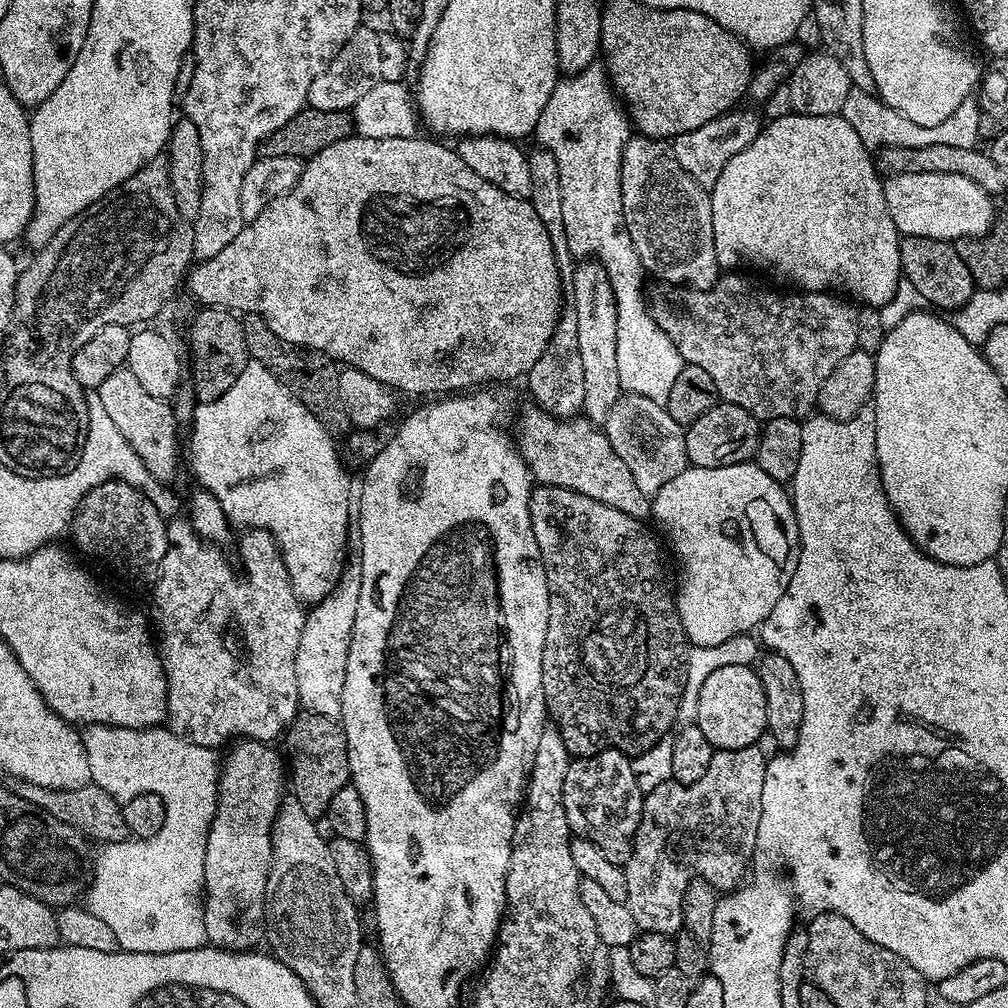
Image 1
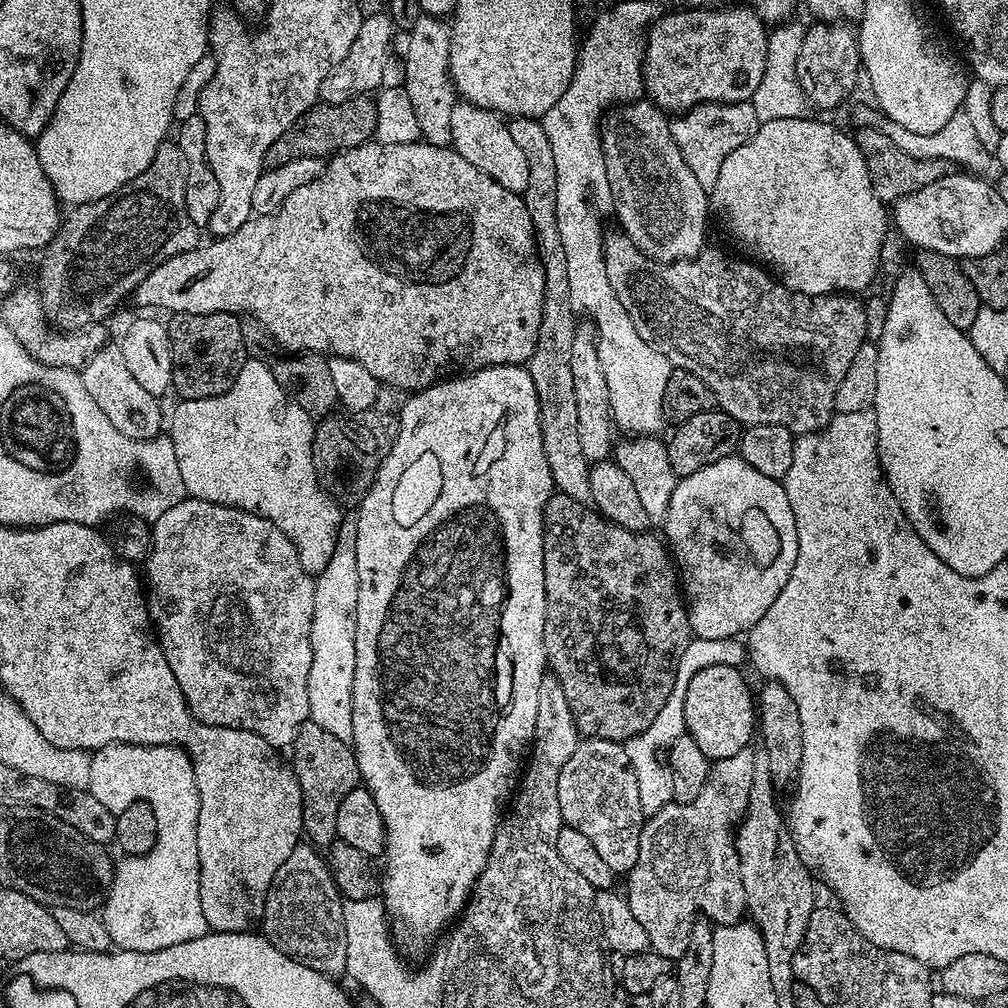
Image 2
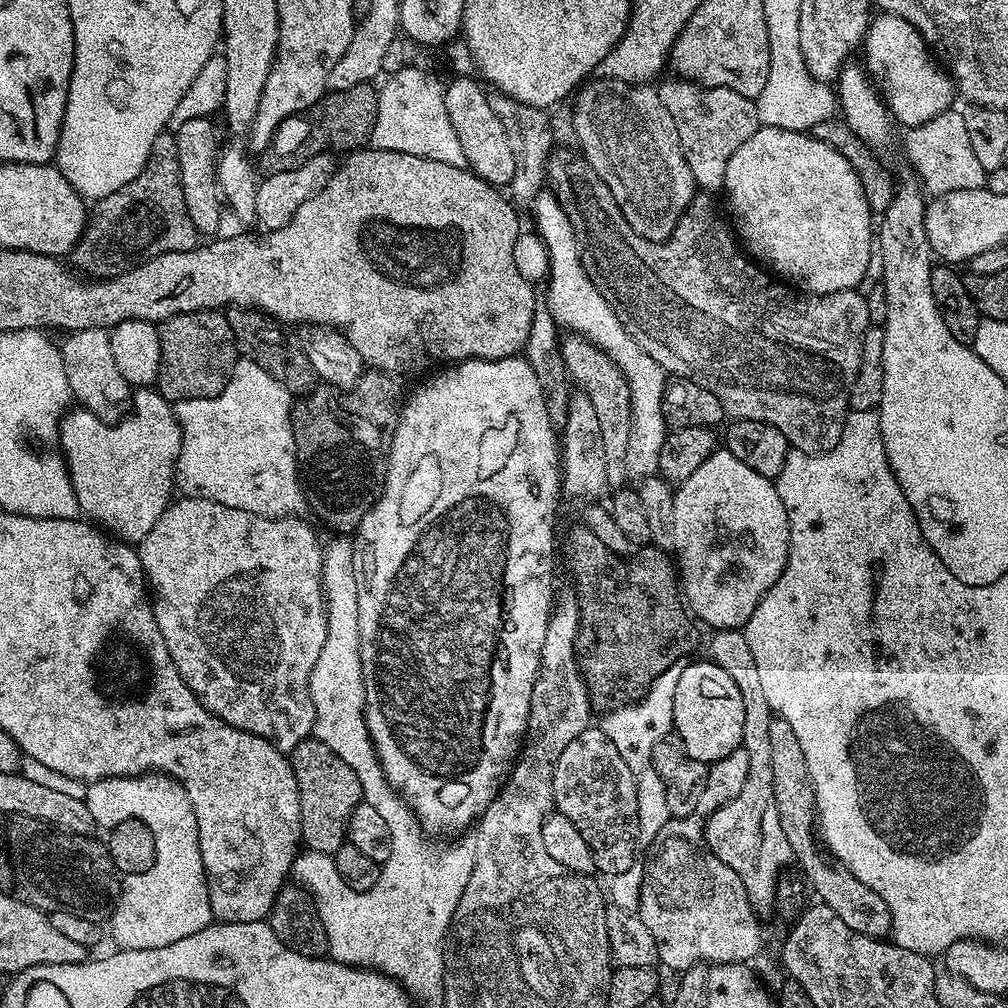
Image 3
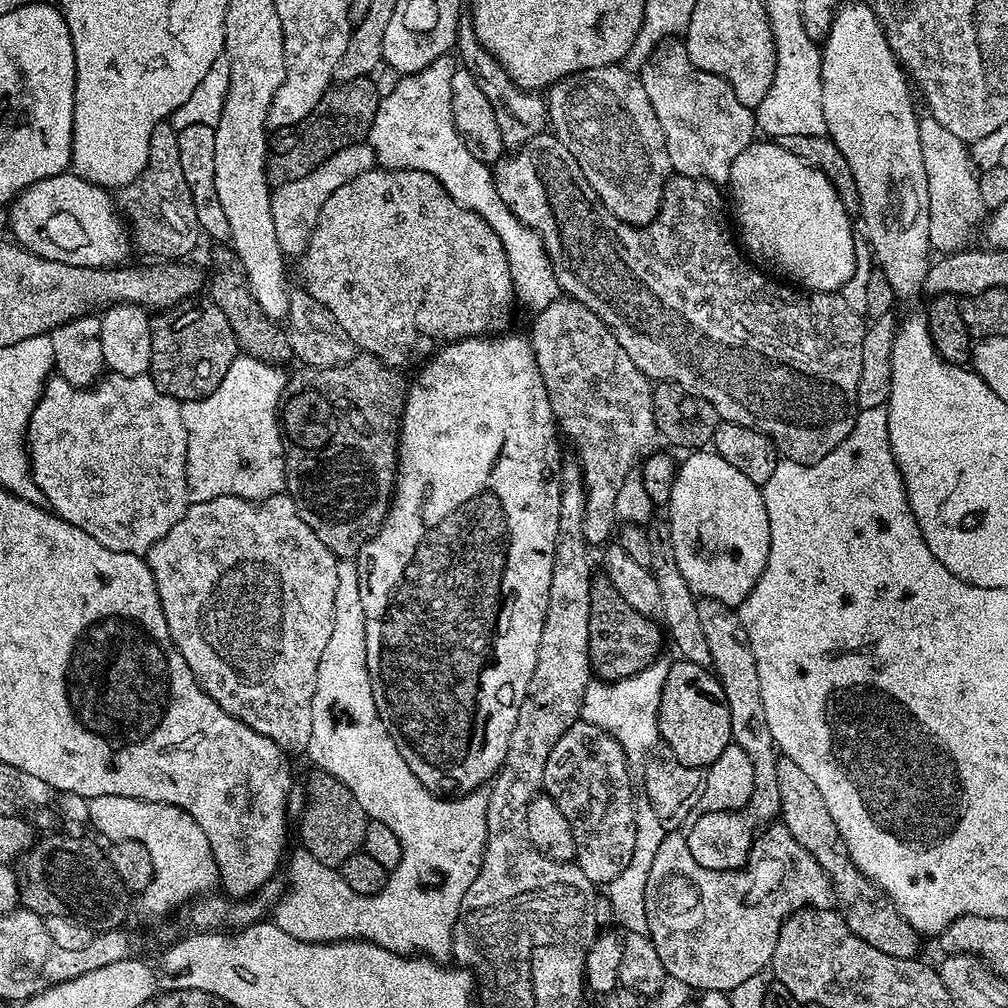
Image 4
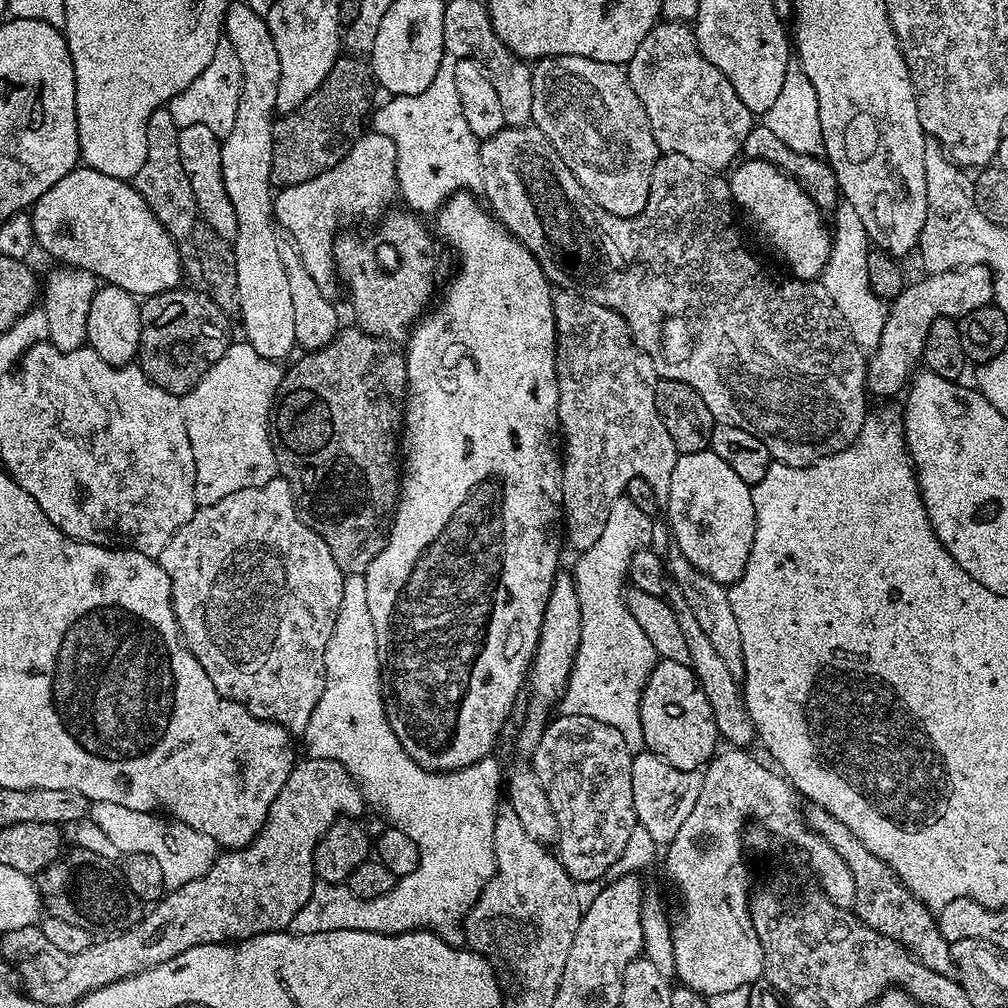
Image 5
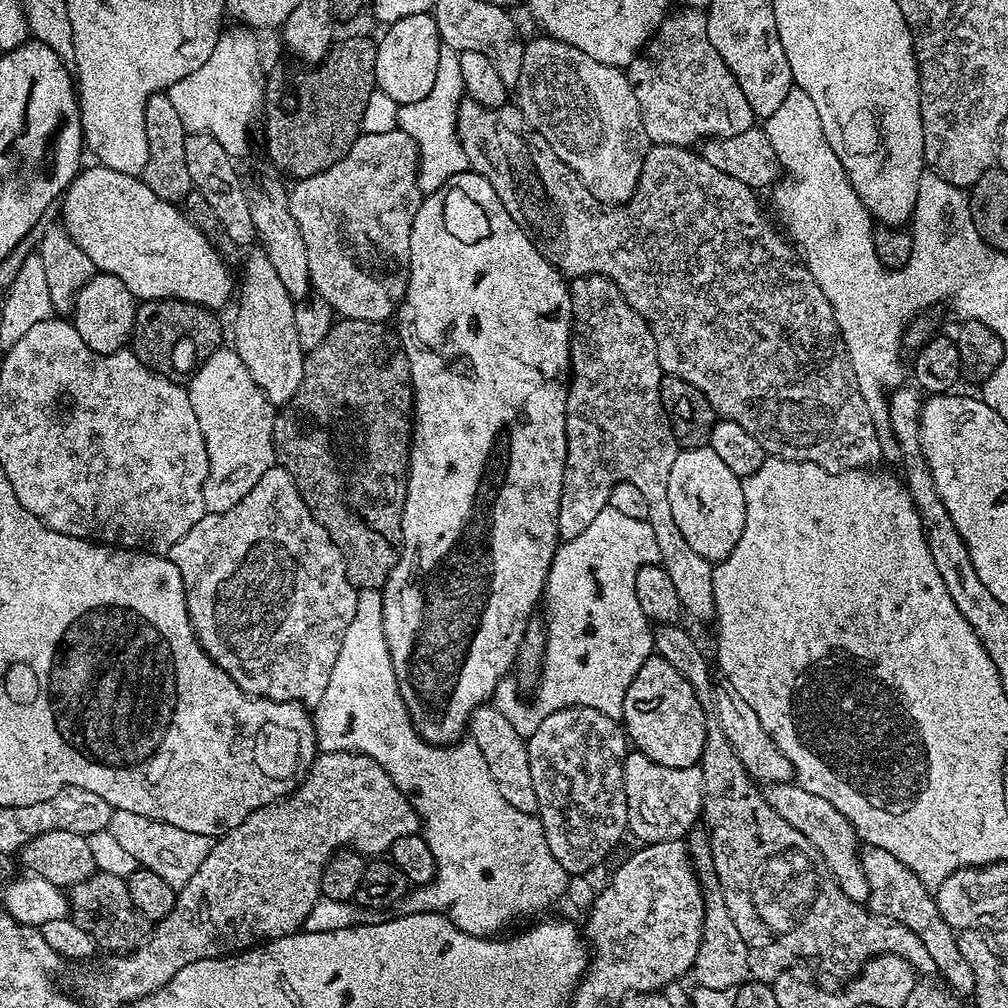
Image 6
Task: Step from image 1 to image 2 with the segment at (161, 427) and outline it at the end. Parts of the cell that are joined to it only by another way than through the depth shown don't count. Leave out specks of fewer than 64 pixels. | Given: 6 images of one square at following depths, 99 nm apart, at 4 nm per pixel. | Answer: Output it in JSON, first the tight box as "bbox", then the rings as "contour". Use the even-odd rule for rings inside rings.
{"bbox":[79,343,161,440],"contour":[[[119,343],[105,344],[102,350],[98,350],[98,354],[94,354],[94,358],[84,363],[83,368],[79,369],[79,374],[82,378],[82,386],[86,386],[90,398],[94,398],[102,414],[106,414],[106,418],[110,418],[110,423],[117,430],[122,430],[122,434],[135,440],[150,440],[161,435],[161,401],[154,394],[148,393],[144,387],[138,386],[134,374],[130,374],[130,369],[126,367],[126,362],[122,358]]]}

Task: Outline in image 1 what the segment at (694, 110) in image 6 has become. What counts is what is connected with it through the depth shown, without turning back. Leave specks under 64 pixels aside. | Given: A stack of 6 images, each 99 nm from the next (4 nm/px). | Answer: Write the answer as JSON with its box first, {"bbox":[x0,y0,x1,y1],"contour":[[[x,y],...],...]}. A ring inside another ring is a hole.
{"bbox":[670,110,762,190],"contour":[[[725,110],[718,118],[700,124],[698,130],[690,130],[671,141],[670,147],[678,166],[682,166],[682,170],[686,170],[686,174],[703,188],[711,190],[714,182],[718,182],[718,174],[722,174],[725,166],[731,164],[734,154],[752,148],[754,138],[758,138],[762,127],[761,117],[756,117],[752,112],[740,111]]]}

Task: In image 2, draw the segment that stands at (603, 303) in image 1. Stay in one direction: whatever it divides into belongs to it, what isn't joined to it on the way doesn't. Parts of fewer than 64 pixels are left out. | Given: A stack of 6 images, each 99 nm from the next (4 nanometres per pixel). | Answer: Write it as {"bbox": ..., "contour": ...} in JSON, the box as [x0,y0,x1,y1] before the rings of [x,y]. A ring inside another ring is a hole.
{"bbox":[570,323,614,462],"contour":[[[581,323],[576,329],[574,347],[570,350],[570,371],[574,374],[574,399],[578,402],[578,442],[582,442],[582,454],[590,462],[609,459],[614,452],[610,390],[606,386],[606,374],[602,374],[602,362],[598,360],[596,329],[591,323]]]}

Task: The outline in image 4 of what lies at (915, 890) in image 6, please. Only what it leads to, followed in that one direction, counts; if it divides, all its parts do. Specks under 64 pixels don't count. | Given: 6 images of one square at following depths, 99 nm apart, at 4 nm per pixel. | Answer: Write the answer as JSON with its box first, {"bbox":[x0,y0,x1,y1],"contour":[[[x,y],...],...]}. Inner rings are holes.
{"bbox":[777,758,921,959],"contour":[[[787,758],[778,759],[777,776],[778,790],[781,792],[779,819],[784,820],[784,832],[822,866],[832,884],[835,911],[844,919],[844,925],[862,938],[862,942],[870,942],[874,950],[882,950],[882,954],[890,954],[890,958],[917,959],[921,955],[921,933],[916,932],[910,922],[900,916],[892,899],[879,888],[875,879],[862,874],[862,870],[854,866],[838,834],[838,826],[834,826],[834,818],[830,818],[830,810],[826,810],[826,801],[817,784],[810,782],[806,773]]]}

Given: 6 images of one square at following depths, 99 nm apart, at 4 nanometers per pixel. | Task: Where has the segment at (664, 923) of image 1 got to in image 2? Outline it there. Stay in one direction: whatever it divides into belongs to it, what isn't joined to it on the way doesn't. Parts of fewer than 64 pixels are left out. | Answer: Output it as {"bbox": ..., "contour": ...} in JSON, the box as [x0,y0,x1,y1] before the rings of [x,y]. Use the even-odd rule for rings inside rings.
{"bbox":[626,747,756,962],"contour":[[[746,747],[738,750],[734,758],[715,761],[709,767],[708,781],[694,802],[673,802],[658,810],[658,814],[645,819],[638,846],[638,862],[634,862],[632,869],[626,873],[626,899],[630,910],[634,910],[634,918],[638,918],[638,923],[646,930],[649,949],[662,954],[662,958],[675,962],[682,958],[682,954],[686,954],[686,942],[690,942],[692,926],[698,914],[703,914],[716,926],[741,923],[745,915],[746,905],[734,833],[747,810],[751,782],[754,781],[755,756],[756,752]]]}

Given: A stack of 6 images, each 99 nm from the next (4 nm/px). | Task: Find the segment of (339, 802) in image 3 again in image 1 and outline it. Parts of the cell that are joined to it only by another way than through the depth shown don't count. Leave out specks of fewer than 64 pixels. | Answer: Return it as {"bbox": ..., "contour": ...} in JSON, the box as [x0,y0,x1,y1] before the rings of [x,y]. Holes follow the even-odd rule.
{"bbox":[286,712,350,818],"contour":[[[304,712],[297,715],[288,727],[286,741],[286,764],[290,769],[290,788],[294,791],[294,799],[302,802],[302,810],[314,818],[320,818],[327,813],[330,798],[342,790],[342,786],[350,783],[348,771],[348,743],[344,733],[344,725],[339,719]]]}

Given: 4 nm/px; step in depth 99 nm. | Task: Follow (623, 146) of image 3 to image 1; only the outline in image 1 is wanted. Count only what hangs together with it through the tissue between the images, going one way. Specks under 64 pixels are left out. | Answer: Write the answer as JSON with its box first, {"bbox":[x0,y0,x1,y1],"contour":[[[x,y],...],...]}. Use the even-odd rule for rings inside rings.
{"bbox":[620,135,722,288],"contour":[[[629,135],[620,163],[622,210],[626,230],[640,264],[649,277],[657,276],[668,286],[708,288],[722,269],[714,250],[712,197],[678,166],[671,147],[652,136]]]}

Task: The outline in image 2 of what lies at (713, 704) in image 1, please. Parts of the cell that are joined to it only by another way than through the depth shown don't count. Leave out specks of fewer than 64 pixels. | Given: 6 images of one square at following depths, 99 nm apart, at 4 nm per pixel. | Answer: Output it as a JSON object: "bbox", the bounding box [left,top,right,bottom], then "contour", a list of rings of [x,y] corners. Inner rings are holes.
{"bbox":[684,664,758,762],"contour":[[[729,664],[709,666],[704,670],[699,670],[693,676],[686,689],[686,706],[684,707],[684,726],[687,735],[698,742],[702,754],[706,754],[709,762],[715,762],[722,758],[734,758],[738,750],[749,747],[758,732],[758,704],[754,699],[754,688],[748,685],[748,680],[742,674],[739,667],[732,667]]]}

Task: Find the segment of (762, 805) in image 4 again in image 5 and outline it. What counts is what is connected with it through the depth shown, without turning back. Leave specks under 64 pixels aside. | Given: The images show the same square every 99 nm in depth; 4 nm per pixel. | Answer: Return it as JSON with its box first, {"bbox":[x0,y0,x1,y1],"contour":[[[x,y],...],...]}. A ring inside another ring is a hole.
{"bbox":[666,546,745,680],"contour":[[[675,546],[669,548],[669,552],[666,552],[666,570],[671,581],[678,590],[682,590],[682,598],[686,598],[686,606],[690,606],[698,626],[702,626],[706,638],[710,638],[711,645],[715,647],[715,651],[723,659],[729,672],[738,680],[743,679],[745,655],[742,649],[742,634],[738,631],[738,618],[734,618],[734,610],[730,607],[728,588],[714,582],[708,572],[698,570],[698,566],[690,566],[690,560],[680,552],[679,548]]]}

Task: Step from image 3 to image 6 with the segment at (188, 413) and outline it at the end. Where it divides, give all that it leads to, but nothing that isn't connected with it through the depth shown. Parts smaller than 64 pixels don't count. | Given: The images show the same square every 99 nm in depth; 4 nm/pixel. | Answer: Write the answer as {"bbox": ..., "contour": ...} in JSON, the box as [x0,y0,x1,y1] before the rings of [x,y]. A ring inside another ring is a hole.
{"bbox":[186,346,276,512],"contour":[[[228,346],[217,348],[210,358],[203,360],[186,387],[208,455],[204,507],[208,512],[225,512],[238,506],[258,486],[258,478],[276,464],[276,447],[272,441],[274,408],[254,378],[250,378],[246,362]]]}

